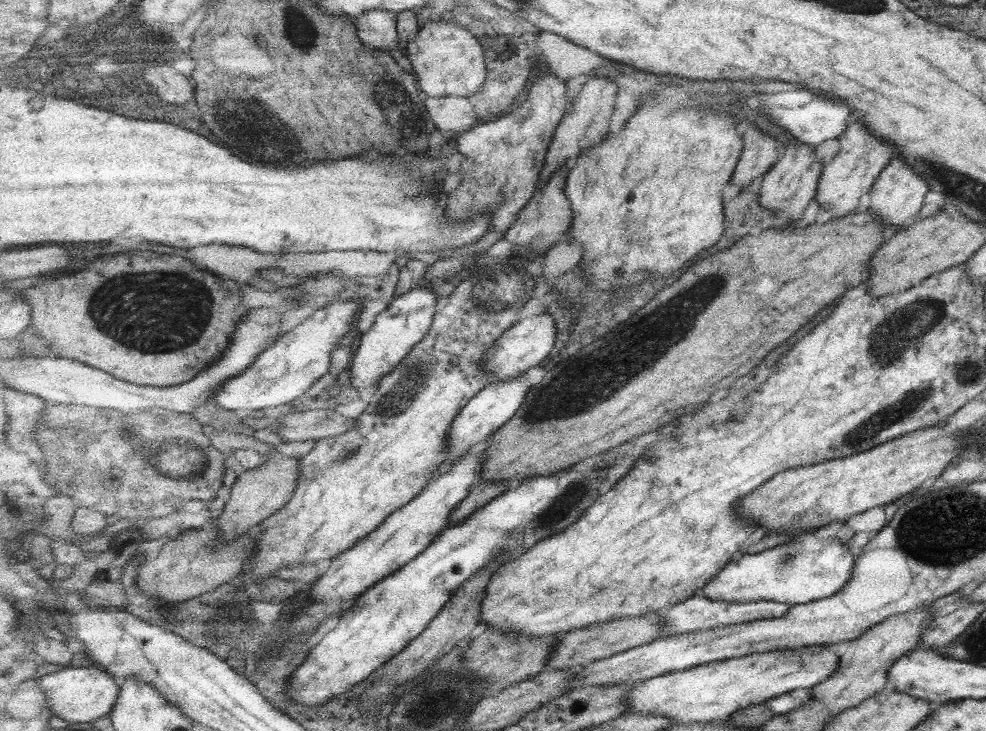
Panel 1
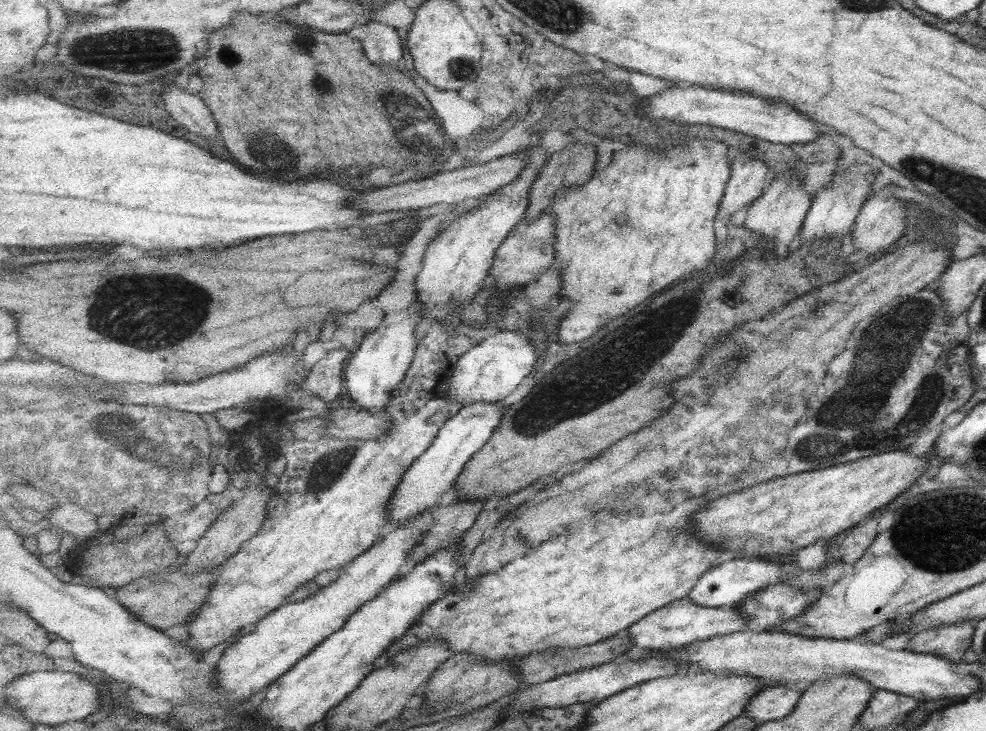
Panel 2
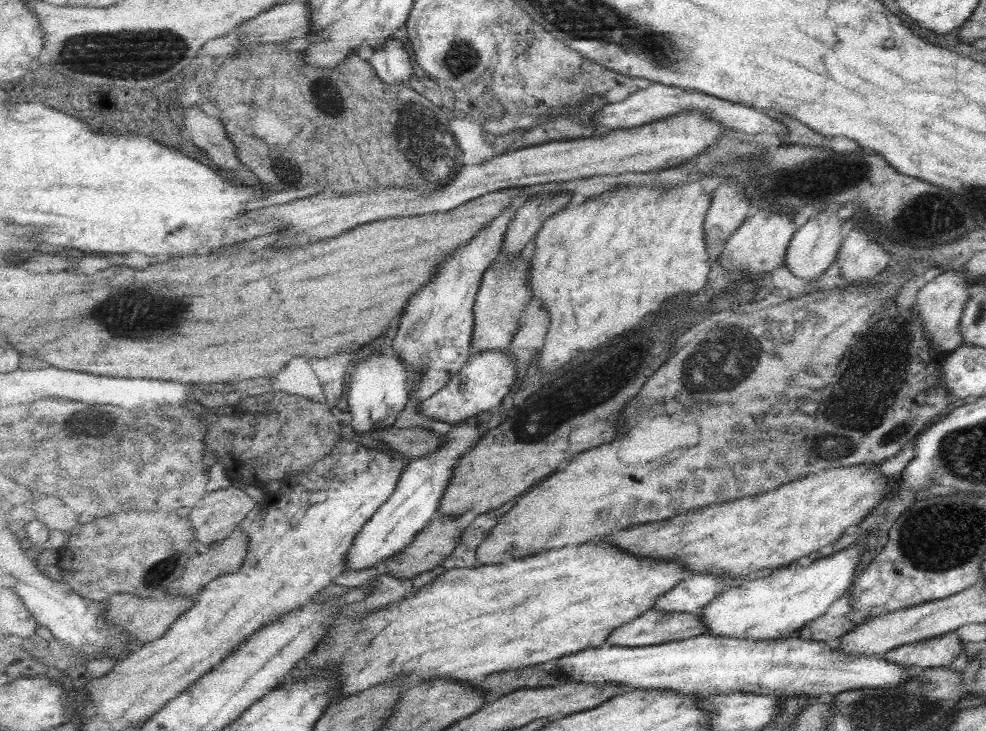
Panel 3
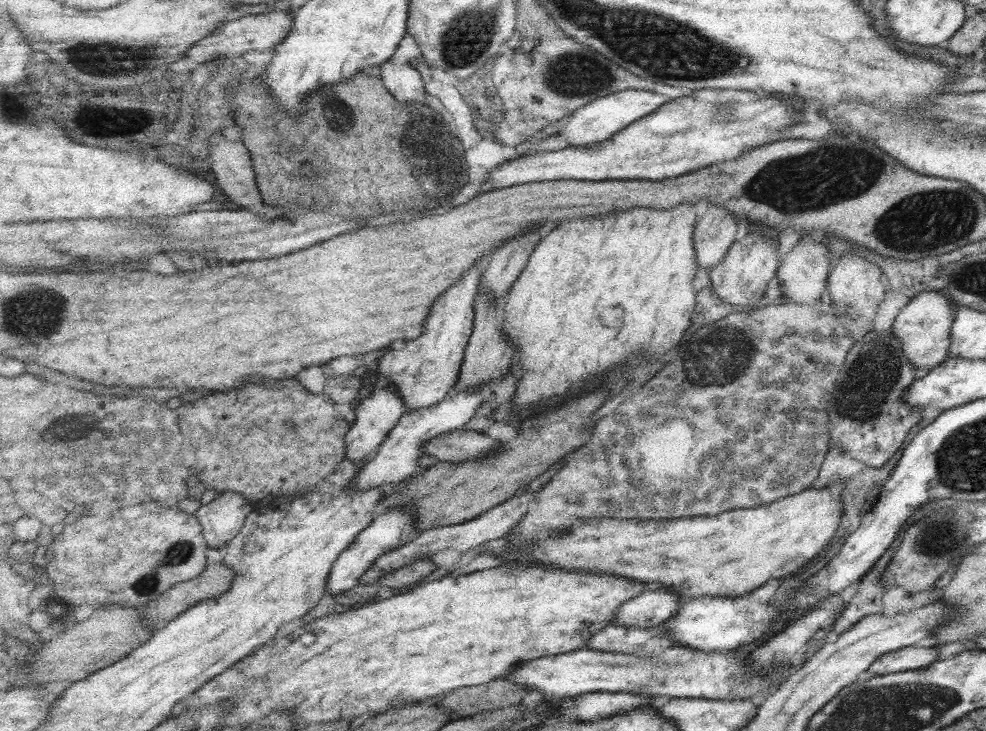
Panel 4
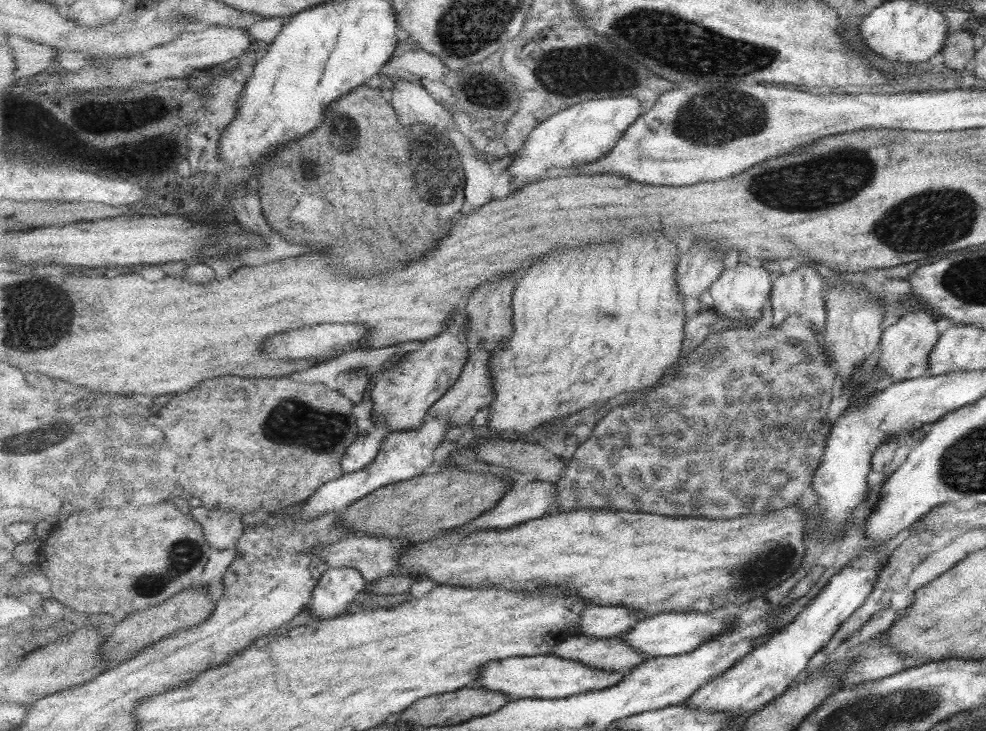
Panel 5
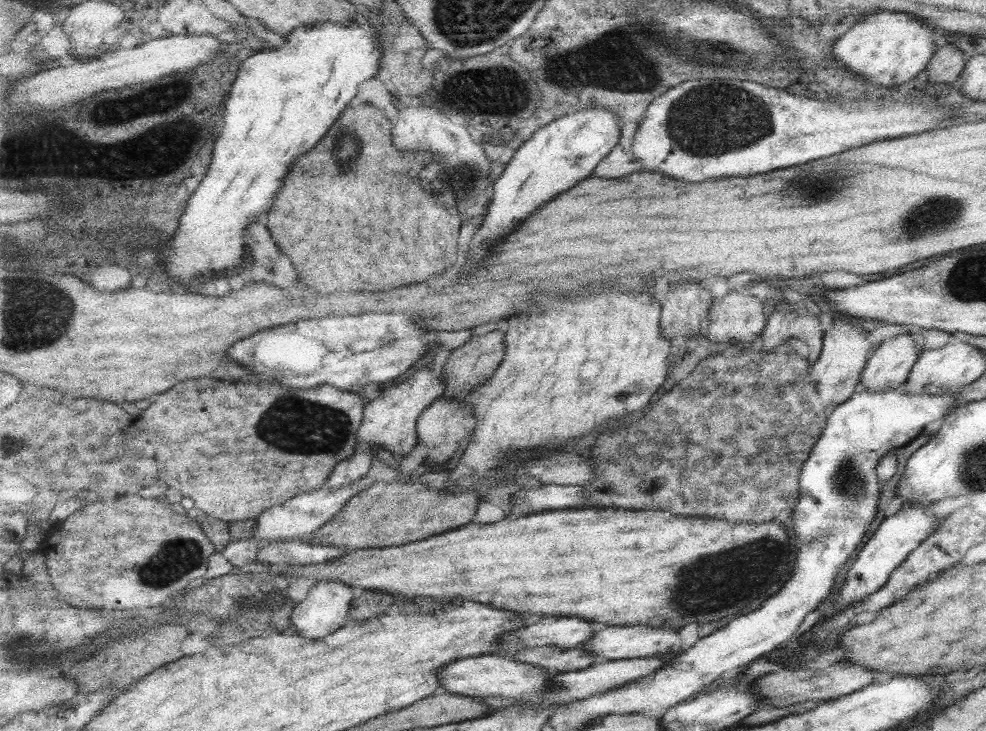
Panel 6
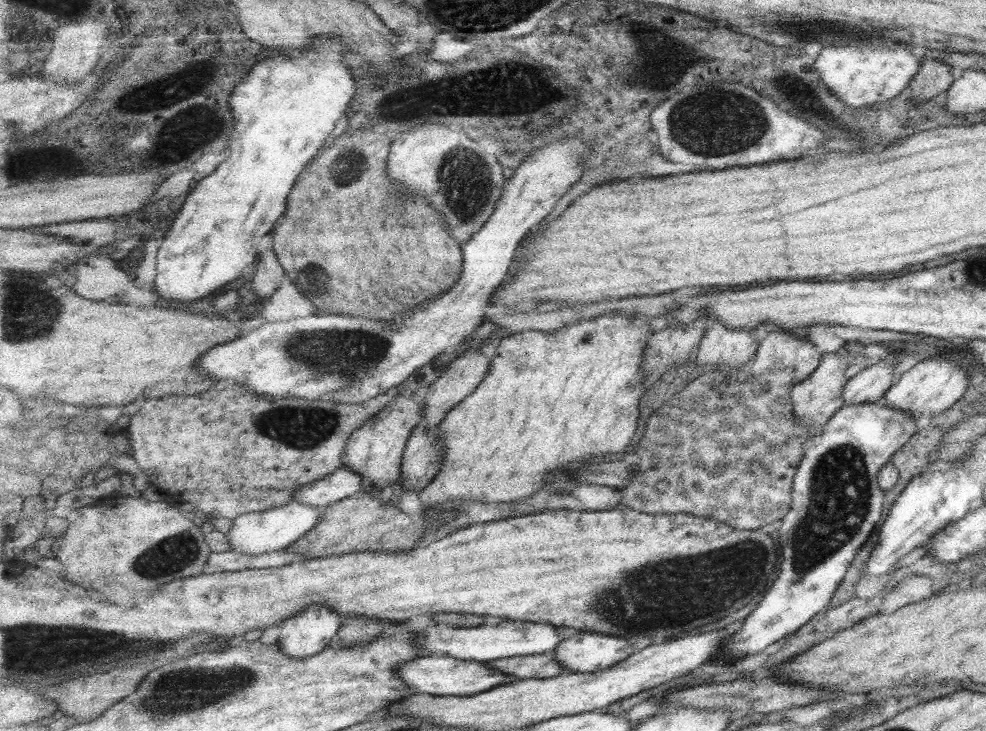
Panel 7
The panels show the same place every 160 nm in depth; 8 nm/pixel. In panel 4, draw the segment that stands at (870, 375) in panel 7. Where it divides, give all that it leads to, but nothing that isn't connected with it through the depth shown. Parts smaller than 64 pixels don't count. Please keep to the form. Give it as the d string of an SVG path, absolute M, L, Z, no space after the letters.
M919 290L899 310L889 329L900 342L901 352L911 366L929 371L946 359L950 326L956 309L957 307L939 291Z

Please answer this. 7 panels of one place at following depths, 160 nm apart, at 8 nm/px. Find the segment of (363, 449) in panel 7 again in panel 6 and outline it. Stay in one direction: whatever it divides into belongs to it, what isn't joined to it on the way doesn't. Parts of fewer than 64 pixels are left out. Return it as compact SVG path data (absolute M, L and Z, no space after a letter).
M430 365L417 370L406 382L384 388L377 398L366 403L365 419L358 430L358 442L368 442L368 452L382 448L389 450L393 456L409 456L420 442L419 418L422 417L423 411L439 397L443 397L445 392L444 369L435 377Z

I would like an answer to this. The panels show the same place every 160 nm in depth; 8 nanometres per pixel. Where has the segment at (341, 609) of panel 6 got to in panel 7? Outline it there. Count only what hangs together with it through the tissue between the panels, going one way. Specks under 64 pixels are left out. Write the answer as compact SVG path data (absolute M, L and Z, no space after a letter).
M310 606L303 613L295 617L287 618L281 625L282 631L279 634L277 643L282 646L285 654L291 658L309 658L331 646L337 640L338 633L343 626L341 622L343 616L339 615L336 610L331 610L326 606Z

